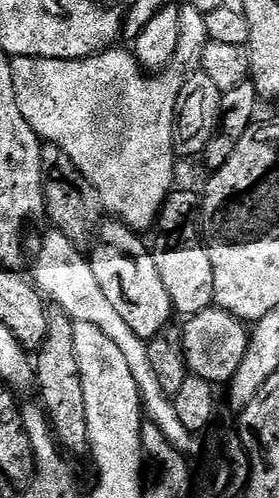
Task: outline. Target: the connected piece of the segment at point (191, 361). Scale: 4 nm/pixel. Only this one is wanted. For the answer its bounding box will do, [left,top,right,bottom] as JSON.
[181,308,249,384]

